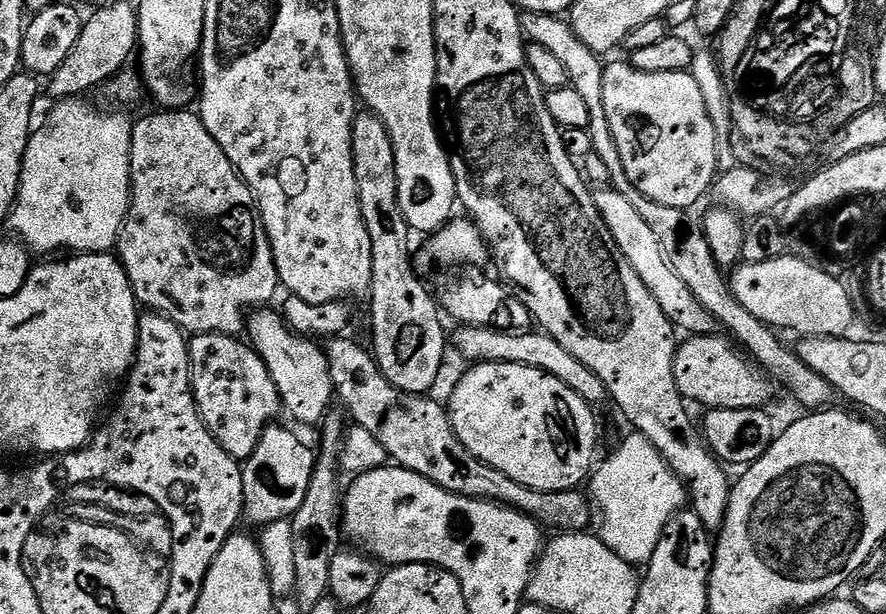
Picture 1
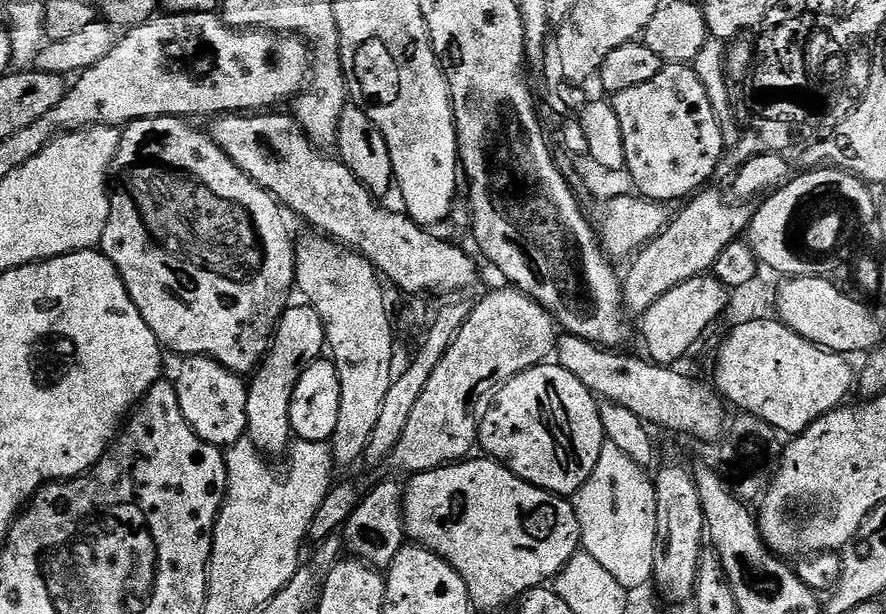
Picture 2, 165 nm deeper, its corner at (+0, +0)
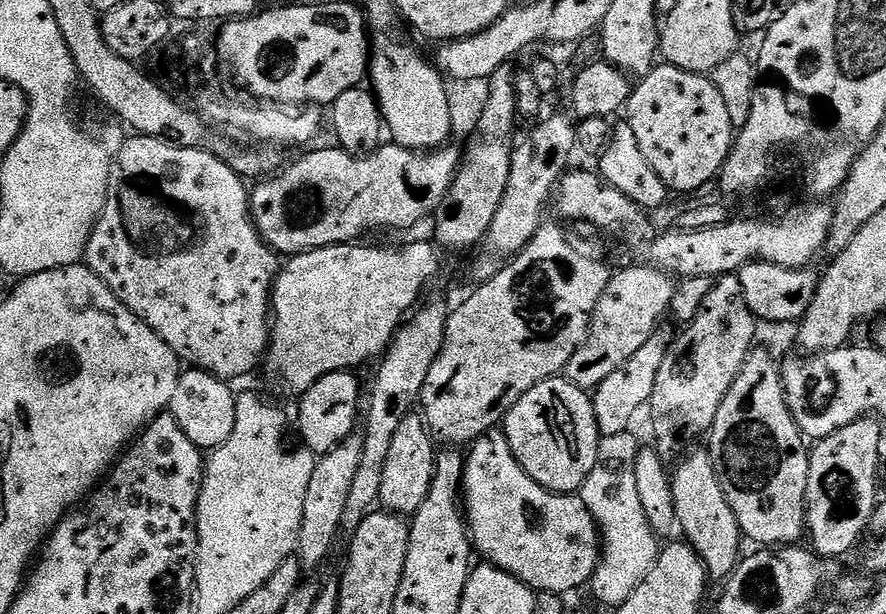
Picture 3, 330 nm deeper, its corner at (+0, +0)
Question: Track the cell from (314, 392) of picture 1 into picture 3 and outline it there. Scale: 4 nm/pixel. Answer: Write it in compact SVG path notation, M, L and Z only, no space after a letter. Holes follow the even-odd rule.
M355 371L335 372L326 374L326 378L318 378L310 390L306 390L303 396L299 397L300 404L300 436L303 447L309 448L314 453L323 454L334 450L345 440L347 436L353 435L357 431L358 421L362 416L362 396L360 400L360 380Z

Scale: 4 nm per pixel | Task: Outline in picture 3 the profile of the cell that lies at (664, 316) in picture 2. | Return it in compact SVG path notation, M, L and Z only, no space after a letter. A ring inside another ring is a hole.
M658 328L647 339L645 345L627 360L623 368L610 374L606 381L599 384L593 391L593 404L595 406L595 418L599 424L600 433L603 437L610 434L618 434L629 429L628 425L637 414L647 405L654 390L655 379L658 369L662 366L668 347L674 338L673 333Z

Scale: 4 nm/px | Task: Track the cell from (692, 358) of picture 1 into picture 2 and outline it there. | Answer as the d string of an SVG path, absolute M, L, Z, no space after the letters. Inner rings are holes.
M769 318L762 321L746 322L731 329L732 333L724 340L720 353L716 356L717 393L729 405L740 408L741 413L757 416L776 429L777 433L788 438L795 438L818 418L827 412L841 407L848 396L848 391L854 388L854 368L848 365L847 355L830 352L820 345L802 338L793 328L787 328L779 319Z

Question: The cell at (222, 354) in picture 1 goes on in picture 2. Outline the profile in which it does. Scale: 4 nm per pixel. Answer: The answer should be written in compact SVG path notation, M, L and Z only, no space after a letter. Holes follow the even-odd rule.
M185 356L179 363L180 373L174 377L178 406L182 406L182 414L194 434L221 450L227 450L239 440L245 439L248 431L248 384L245 377L232 372L209 356Z

